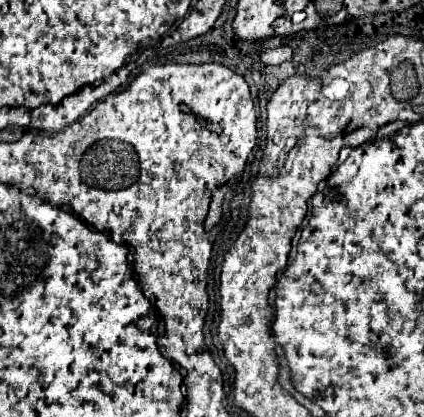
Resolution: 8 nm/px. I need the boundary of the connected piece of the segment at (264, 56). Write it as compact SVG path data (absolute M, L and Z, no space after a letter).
M279 45L275 49L265 49L265 51L259 51L259 59L261 63L265 65L281 65L283 61L291 59L293 57L293 51L289 45Z

